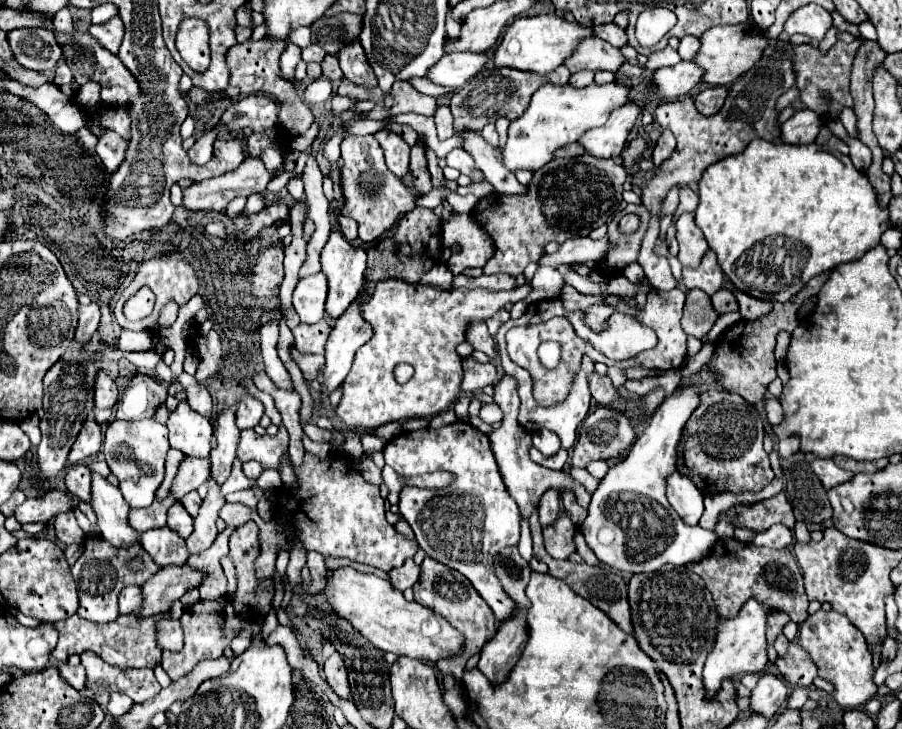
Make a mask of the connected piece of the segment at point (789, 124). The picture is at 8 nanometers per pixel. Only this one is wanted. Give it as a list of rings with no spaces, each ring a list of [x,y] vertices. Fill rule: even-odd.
[[[811,110],[795,112],[787,122],[781,124],[781,140],[785,144],[811,144],[821,128],[821,118]]]

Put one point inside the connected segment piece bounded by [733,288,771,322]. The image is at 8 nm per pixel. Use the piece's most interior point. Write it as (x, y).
(749, 309)

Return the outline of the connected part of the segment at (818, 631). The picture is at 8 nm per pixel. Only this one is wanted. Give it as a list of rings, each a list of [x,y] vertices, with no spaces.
[[[817,610],[799,626],[799,646],[809,654],[811,662],[817,666],[817,676],[835,686],[833,698],[843,708],[863,706],[877,694],[873,684],[873,658],[869,654],[865,636],[851,624],[851,620],[835,610]]]

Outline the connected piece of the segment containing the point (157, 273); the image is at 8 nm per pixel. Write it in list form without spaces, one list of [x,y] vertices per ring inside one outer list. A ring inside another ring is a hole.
[[[157,256],[157,258],[149,260],[149,262],[139,264],[139,272],[137,272],[135,280],[133,280],[131,286],[123,292],[123,296],[117,300],[117,304],[115,304],[115,316],[117,316],[117,322],[119,322],[125,330],[145,330],[147,326],[151,326],[151,324],[157,320],[161,306],[165,306],[165,304],[171,302],[171,300],[177,302],[179,306],[183,306],[183,304],[187,304],[187,302],[193,298],[193,294],[197,292],[197,288],[199,288],[199,282],[197,282],[195,270],[193,270],[187,262],[183,262],[183,260],[177,258],[177,256],[169,256],[169,258],[161,258],[161,256]],[[141,286],[147,286],[147,288],[155,294],[155,306],[153,306],[153,312],[151,312],[145,320],[141,320],[141,322],[129,322],[129,320],[123,316],[123,304],[125,304],[125,302],[127,302],[127,300],[129,300]]]

